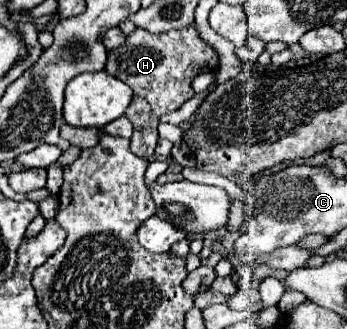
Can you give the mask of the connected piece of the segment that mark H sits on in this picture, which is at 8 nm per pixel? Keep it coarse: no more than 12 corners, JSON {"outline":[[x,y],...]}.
{"outline":[[197,25],[135,29],[105,71],[129,83],[131,151],[151,157],[161,115],[219,67]]}

